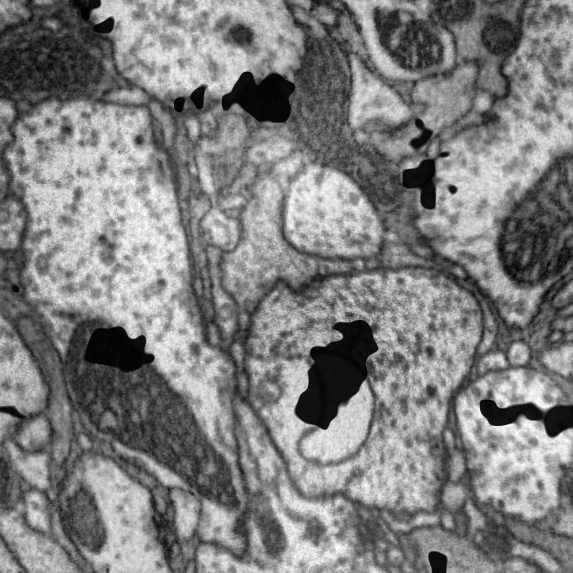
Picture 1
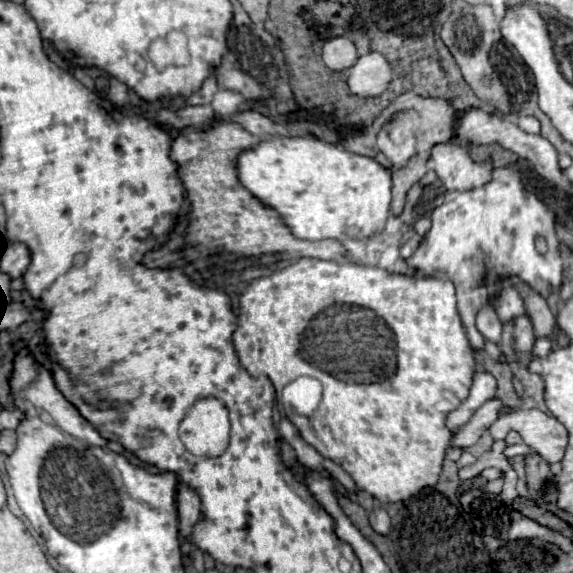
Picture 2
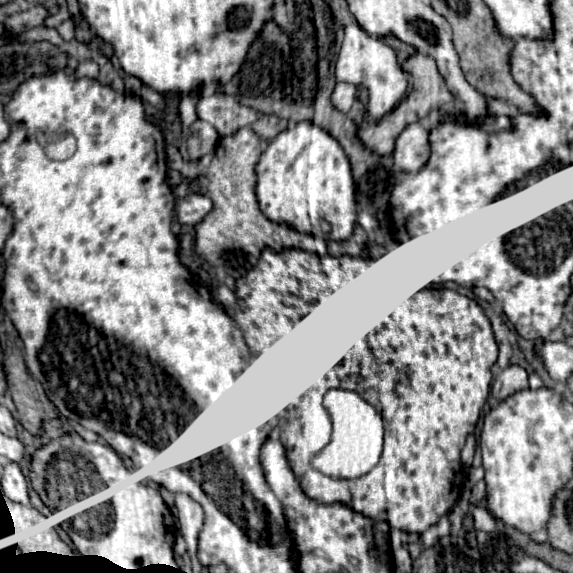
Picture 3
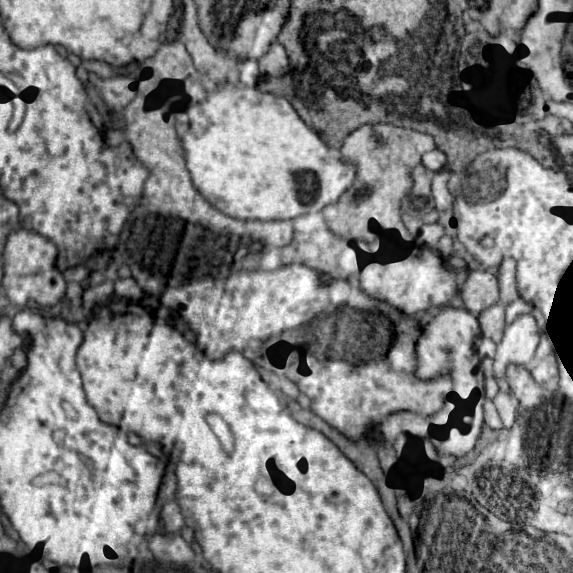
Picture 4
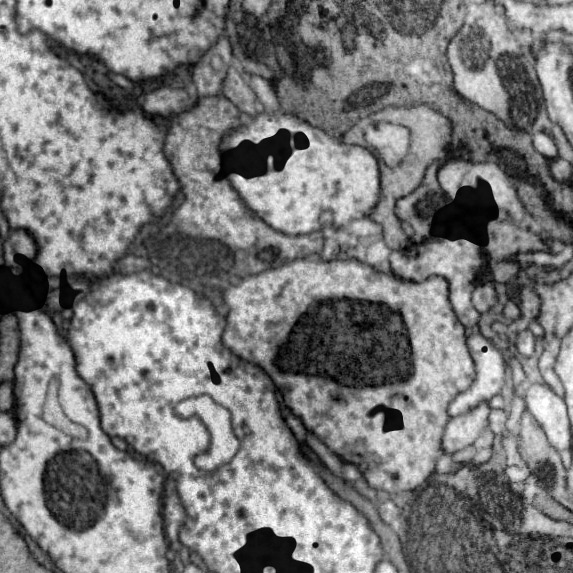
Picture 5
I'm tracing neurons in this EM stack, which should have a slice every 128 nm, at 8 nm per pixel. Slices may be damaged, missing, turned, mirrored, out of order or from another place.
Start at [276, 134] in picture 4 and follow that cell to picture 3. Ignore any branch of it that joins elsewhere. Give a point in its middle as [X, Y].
[296, 178]

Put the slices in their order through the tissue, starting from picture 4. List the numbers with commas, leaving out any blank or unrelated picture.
4, 5, 2, 3, 1

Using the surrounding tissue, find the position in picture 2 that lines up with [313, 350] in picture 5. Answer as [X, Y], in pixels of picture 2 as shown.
[310, 344]

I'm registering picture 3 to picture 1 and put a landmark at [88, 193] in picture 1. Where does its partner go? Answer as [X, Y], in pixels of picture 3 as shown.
[79, 184]

